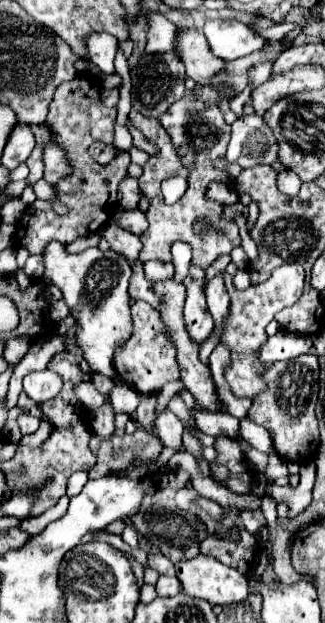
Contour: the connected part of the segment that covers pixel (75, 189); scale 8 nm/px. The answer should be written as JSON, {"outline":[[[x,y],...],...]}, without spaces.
{"outline":[[[81,75],[55,89],[45,123],[57,135],[57,145],[65,151],[67,163],[71,165],[71,173],[53,185],[57,187],[57,193],[67,193],[69,213],[57,215],[47,201],[35,201],[25,209],[25,215],[17,223],[17,241],[31,255],[43,253],[51,241],[69,245],[77,237],[95,233],[113,217],[113,211],[117,209],[117,185],[127,177],[129,153],[121,153],[111,165],[95,165],[87,149],[95,141],[113,143],[115,117],[117,109],[109,109],[101,103],[101,83],[91,75]]]}

